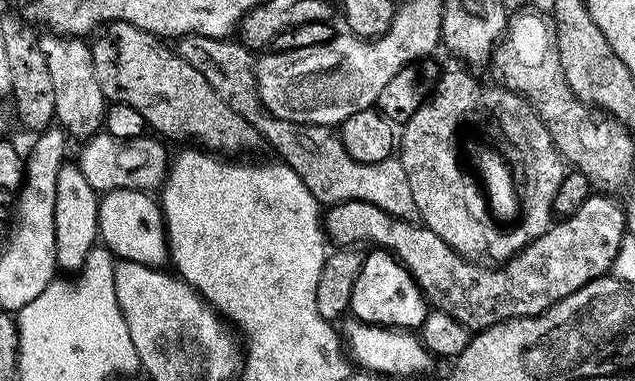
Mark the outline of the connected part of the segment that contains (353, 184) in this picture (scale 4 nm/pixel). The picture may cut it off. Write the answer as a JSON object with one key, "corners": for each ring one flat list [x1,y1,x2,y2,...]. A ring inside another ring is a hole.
{"corners":[[181,36,175,41,174,51,206,78,226,106,259,130,267,147,272,147,280,155,277,157,302,178,319,205,331,206,357,200,370,202,400,220,412,220,416,216,410,181,406,179,406,170,398,158,369,164,355,161,347,153,335,127,286,122,282,118,274,118,265,110,256,85,252,83,256,79,256,70,253,53,247,45,218,36],[244,80,248,80,248,84,244,84]]}

